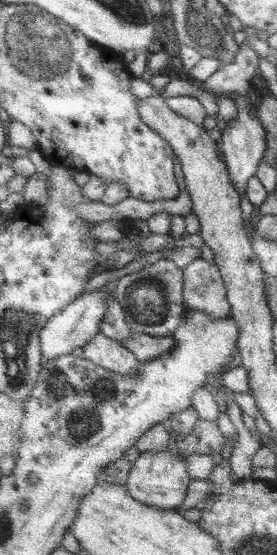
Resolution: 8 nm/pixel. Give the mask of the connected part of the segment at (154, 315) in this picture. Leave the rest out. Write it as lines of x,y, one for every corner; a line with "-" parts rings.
160,259
140,273
124,275
116,282
113,297
120,302
126,323
134,332
154,337
172,336
180,320
187,315
183,300
183,270
168,259

